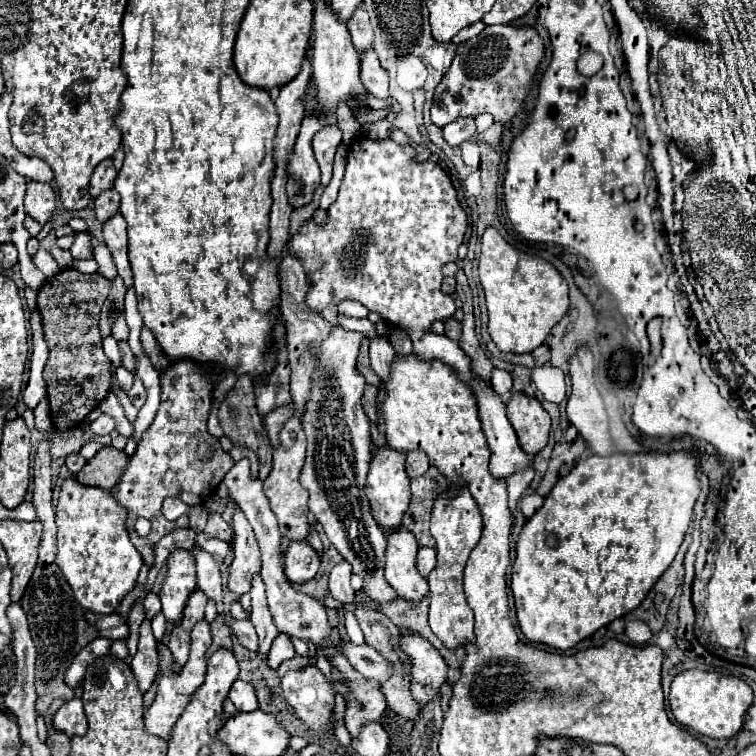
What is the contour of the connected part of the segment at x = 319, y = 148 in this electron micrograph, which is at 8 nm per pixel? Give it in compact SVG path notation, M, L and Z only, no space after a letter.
M323 126L313 136L313 152L315 160L321 168L321 186L327 186L333 176L333 156L337 146L341 144L341 130L337 126Z

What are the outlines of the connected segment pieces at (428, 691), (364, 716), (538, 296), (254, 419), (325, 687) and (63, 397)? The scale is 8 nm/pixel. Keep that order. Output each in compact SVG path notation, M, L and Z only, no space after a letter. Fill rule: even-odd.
M407 632L399 638L399 650L407 654L411 664L411 694L423 706L447 680L447 662L423 636Z
M327 654L327 658L331 666L337 668L345 678L347 686L345 724L351 734L357 734L363 724L381 718L383 710L387 708L385 696L375 680L367 680L365 676L355 672L343 654Z
M487 228L481 238L479 280L487 298L489 334L501 352L533 352L569 310L569 286L555 266L517 252L495 228Z
M241 376L233 388L233 392L229 392L229 396L225 398L225 402L219 406L219 424L223 428L223 434L241 448L249 448L257 454L259 458L259 480L265 480L271 472L271 444L267 438L267 432L263 428L261 416L255 408L255 394L253 394L253 382L249 380L249 376Z
M305 666L301 670L289 670L289 678L281 680L281 690L309 728L327 734L325 728L335 704L335 692L319 668Z
M65 268L65 270L59 270L55 276L47 278L45 284L41 286L41 290L37 292L37 308L43 318L45 342L49 344L49 360L45 364L43 378L47 382L51 420L53 420L53 426L61 432L77 428L87 418L87 414L93 408L97 408L109 394L111 362L103 352L101 334L99 334L99 312L101 312L101 306L109 294L109 290L111 290L111 280L103 278L101 274L83 274L75 268Z

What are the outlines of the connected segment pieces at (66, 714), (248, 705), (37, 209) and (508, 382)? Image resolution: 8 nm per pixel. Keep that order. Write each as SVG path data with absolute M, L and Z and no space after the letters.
M73 698L67 704L63 704L57 710L57 714L53 716L53 726L57 728L57 732L63 732L69 738L85 736L87 720L85 720L85 712L83 712L83 702Z
M243 680L233 682L233 686L229 690L229 700L237 706L239 712L253 712L259 708L253 686L249 682L243 682Z
M29 180L25 194L25 214L43 226L51 218L53 208L55 208L55 190L49 184Z
M499 368L493 370L493 382L491 382L491 384L493 384L493 390L495 390L499 396L511 392L511 388L513 388L513 380L511 380L509 372L499 370Z

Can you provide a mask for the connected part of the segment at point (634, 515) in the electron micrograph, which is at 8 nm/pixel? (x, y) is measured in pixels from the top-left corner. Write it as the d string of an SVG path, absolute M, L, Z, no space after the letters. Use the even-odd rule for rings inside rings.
M671 452L671 454L613 454L613 456L589 456L587 460L579 460L575 468L569 472L569 476L561 478L549 496L545 498L545 504L535 512L531 520L523 526L517 546L515 546L515 562L513 562L513 572L511 572L511 590L515 596L515 608L517 608L517 620L521 626L521 632L527 636L531 642L541 642L557 650L571 650L577 642L583 638L595 634L599 628L611 624L613 620L625 616L627 612L635 610L645 594L655 586L659 576L669 568L673 562L673 556L677 554L687 526L691 522L693 506L699 496L699 480L697 480L697 468L695 468L695 458L689 452Z

